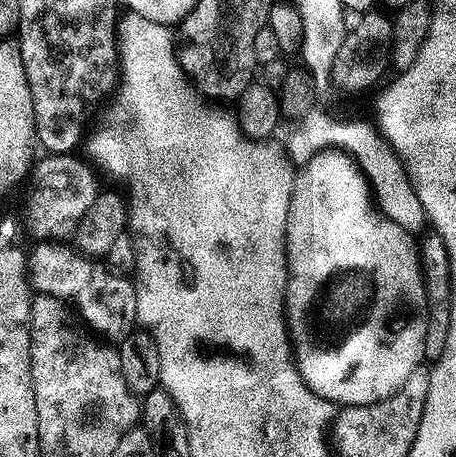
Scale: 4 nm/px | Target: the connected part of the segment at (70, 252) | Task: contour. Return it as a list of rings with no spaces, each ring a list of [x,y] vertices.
[[[39,240],[34,244],[27,257],[27,273],[35,294],[48,294],[70,304],[80,319],[104,339],[122,340],[131,335],[137,326],[137,292],[136,283],[130,277],[112,270],[102,261],[80,254],[66,241]]]

